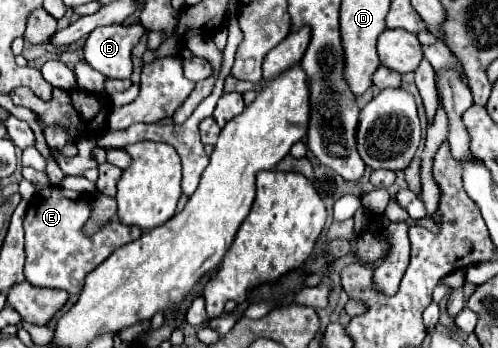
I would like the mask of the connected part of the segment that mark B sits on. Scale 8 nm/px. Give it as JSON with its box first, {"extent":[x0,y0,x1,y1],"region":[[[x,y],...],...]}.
{"extent":[84,25,142,79],"region":[[[108,25],[94,29],[84,43],[84,59],[90,67],[106,77],[130,79],[132,59],[130,53],[140,41],[142,29]]]}

